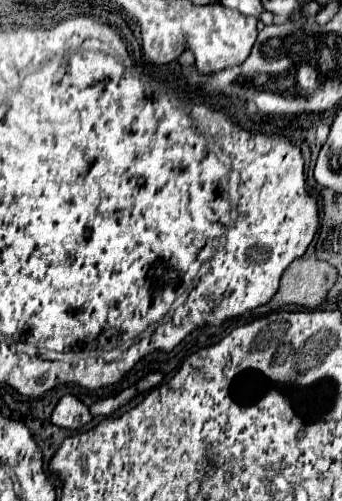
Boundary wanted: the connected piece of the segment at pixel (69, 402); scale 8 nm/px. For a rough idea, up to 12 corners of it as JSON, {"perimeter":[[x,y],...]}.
{"perimeter":[[65,394],[51,422],[77,430],[91,422],[89,408],[73,394]]}

